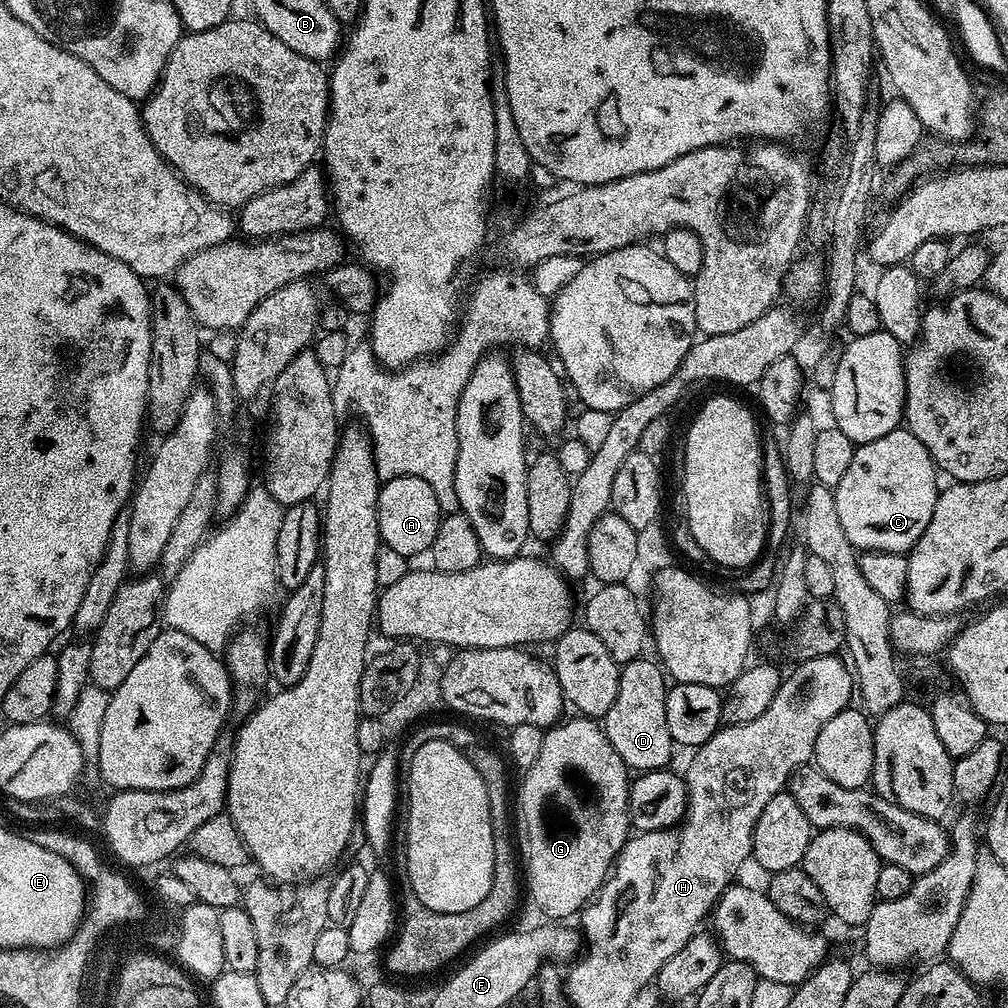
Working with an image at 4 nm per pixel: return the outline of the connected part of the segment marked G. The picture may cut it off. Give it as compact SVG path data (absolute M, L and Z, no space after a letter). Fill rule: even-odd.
M575 718L576 720L561 719L552 725L544 733L544 741L542 742L542 751L539 752L538 758L534 761L534 766L530 766L523 773L524 781L520 784L520 793L515 793L514 804L520 807L520 820L524 824L528 824L524 836L528 841L524 844L524 852L528 855L528 865L523 865L522 872L526 877L526 896L536 903L536 908L540 912L545 912L545 917L551 918L553 921L560 922L564 916L575 917L577 913L583 909L584 905L595 896L596 891L602 887L608 874L612 870L612 865L616 863L616 856L624 849L624 843L627 842L630 835L630 825L628 823L628 786L630 783L630 769L622 762L622 758L618 758L618 750L614 750L614 746L610 746L610 742L606 738L603 727L595 719L592 718Z

